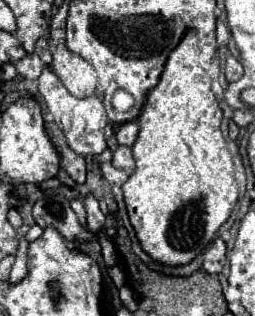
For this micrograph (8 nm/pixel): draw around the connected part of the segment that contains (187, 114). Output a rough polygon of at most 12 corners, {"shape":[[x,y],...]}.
{"shape":[[187,31],[137,117],[123,185],[161,265],[205,251],[239,197]]}

